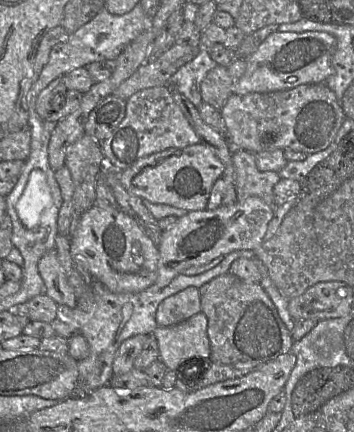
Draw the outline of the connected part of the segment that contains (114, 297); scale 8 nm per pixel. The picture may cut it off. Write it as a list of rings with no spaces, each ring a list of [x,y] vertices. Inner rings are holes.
[[[252,250],[233,251],[225,256],[215,258],[208,264],[189,267],[183,274],[179,274],[173,278],[167,286],[158,288],[153,284],[138,293],[114,293],[99,281],[93,280],[91,283],[92,291],[81,296],[74,308],[59,305],[57,310],[57,317],[77,327],[89,345],[89,355],[78,361],[77,385],[73,397],[85,397],[109,383],[113,375],[113,362],[121,344],[132,336],[140,334],[148,335],[154,331],[158,326],[156,322],[156,311],[164,299],[190,286],[200,288],[217,276],[227,273],[233,261],[241,257],[250,258],[255,261],[261,274],[260,285],[275,305],[283,323],[292,331],[295,320],[288,311],[289,300],[276,288],[269,277],[267,268],[255,257],[254,251]],[[221,259],[223,260],[218,264]]]

